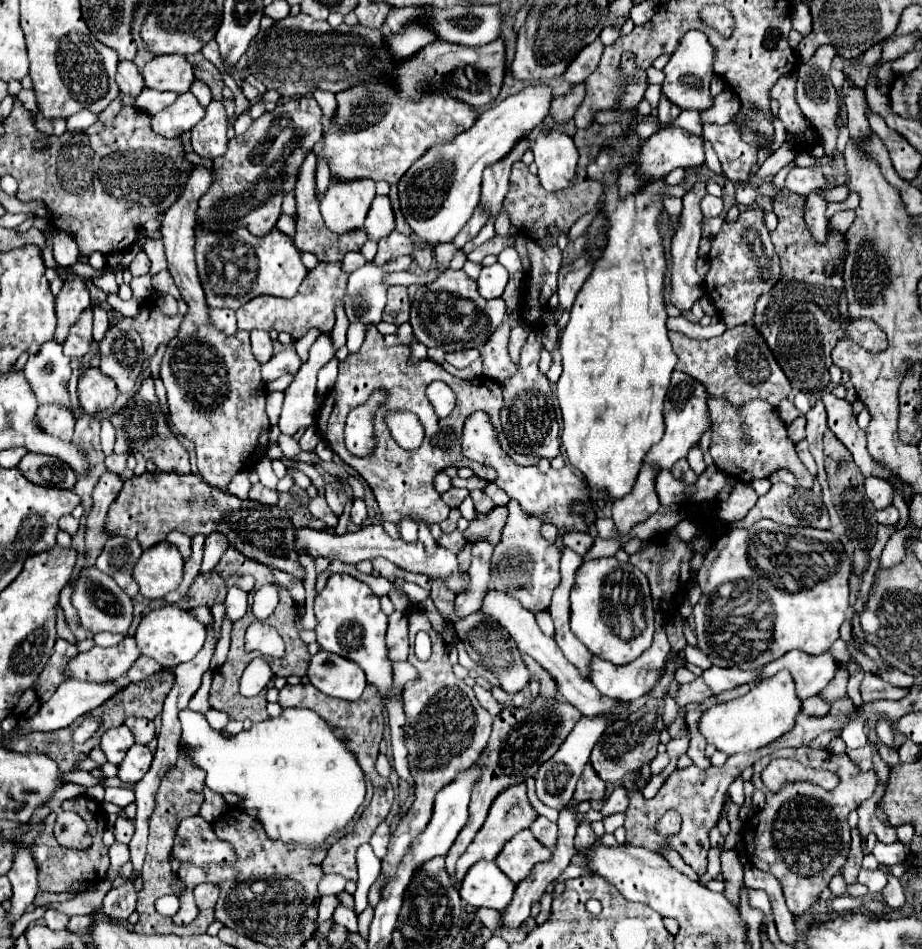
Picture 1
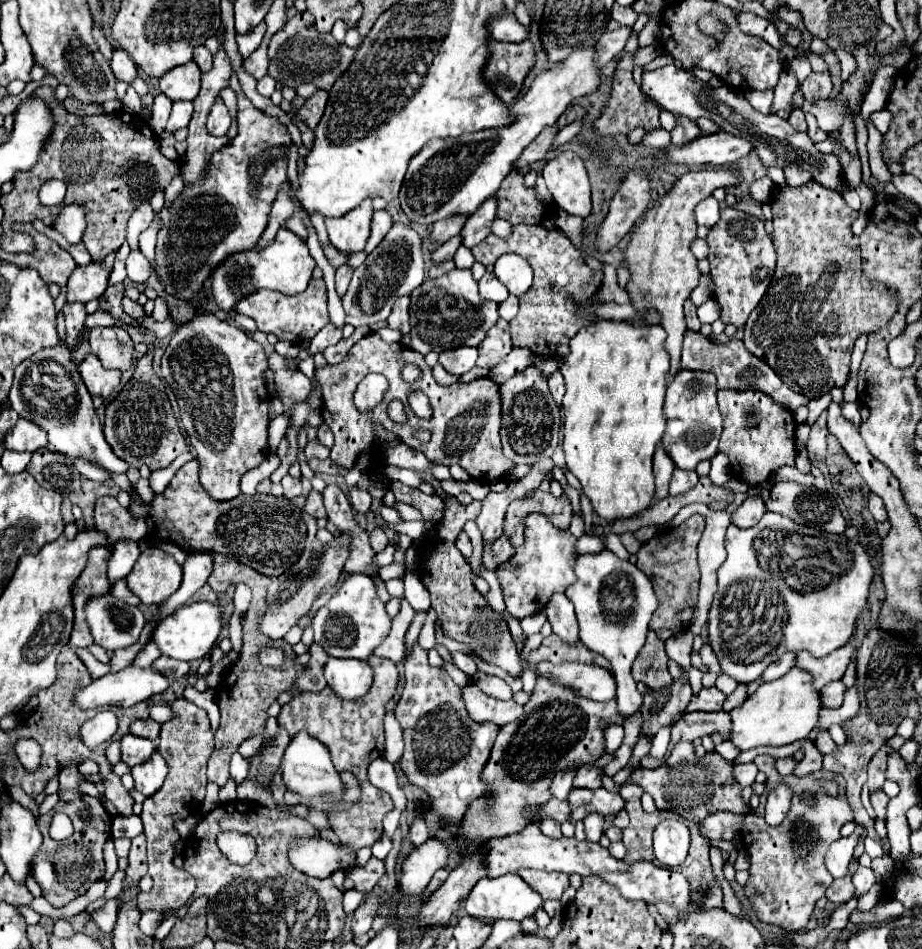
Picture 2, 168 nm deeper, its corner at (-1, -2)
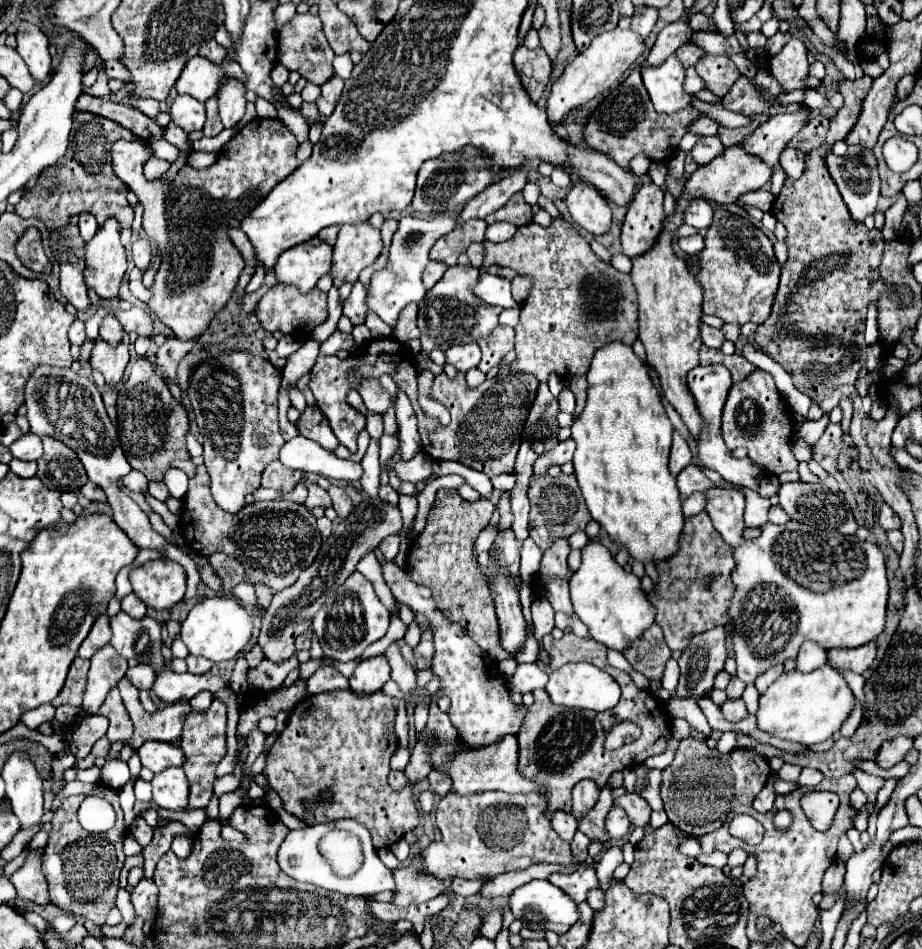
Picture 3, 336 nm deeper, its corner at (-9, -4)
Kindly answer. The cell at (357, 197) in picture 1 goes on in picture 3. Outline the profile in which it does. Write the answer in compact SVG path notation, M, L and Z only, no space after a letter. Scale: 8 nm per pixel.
M369 221L359 225L341 225L337 243L333 247L333 269L331 279L335 287L341 287L343 281L355 283L361 269L371 265L381 253L381 233L371 227Z

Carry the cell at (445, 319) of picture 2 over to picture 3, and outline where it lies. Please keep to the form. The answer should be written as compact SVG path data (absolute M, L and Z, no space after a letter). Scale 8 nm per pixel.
M453 265L447 269L447 273L425 293L423 301L419 301L419 331L421 331L421 351L419 355L429 357L433 349L449 349L451 345L463 345L463 343L477 343L481 337L487 337L493 333L493 329L499 325L501 307L487 305L479 301L479 297L471 291L471 285L479 281L479 269L473 265Z

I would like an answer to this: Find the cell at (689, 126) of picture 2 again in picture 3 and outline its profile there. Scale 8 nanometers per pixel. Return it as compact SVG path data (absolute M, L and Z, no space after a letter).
M713 135L713 137L701 137L697 141L697 145L691 149L691 155L693 155L695 163L705 165L707 161L719 157L719 153L723 153L723 149L725 147L721 145L721 141L719 141L717 135Z

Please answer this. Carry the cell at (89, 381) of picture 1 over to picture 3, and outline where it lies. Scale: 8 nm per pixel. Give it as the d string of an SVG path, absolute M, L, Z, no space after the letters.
M95 339L95 349L89 363L95 371L99 371L105 377L105 383L109 387L115 387L121 383L123 371L129 363L127 345L119 345L119 349L111 349L105 341Z

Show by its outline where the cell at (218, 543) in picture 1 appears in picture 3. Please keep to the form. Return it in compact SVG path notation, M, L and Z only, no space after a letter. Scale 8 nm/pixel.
M139 663L139 665L135 665L135 669L127 671L127 677L131 679L131 683L137 689L147 689L147 685L151 685L151 681L155 679L155 671L153 671L153 667Z

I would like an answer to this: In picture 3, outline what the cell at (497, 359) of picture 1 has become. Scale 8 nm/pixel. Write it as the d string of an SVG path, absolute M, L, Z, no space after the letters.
M499 325L495 329L495 333L491 333L491 337L485 337L483 341L479 341L479 347L483 351L483 359L479 363L479 369L483 373L487 373L489 369L497 367L505 359L505 355L513 349L513 345L515 345L513 327Z

